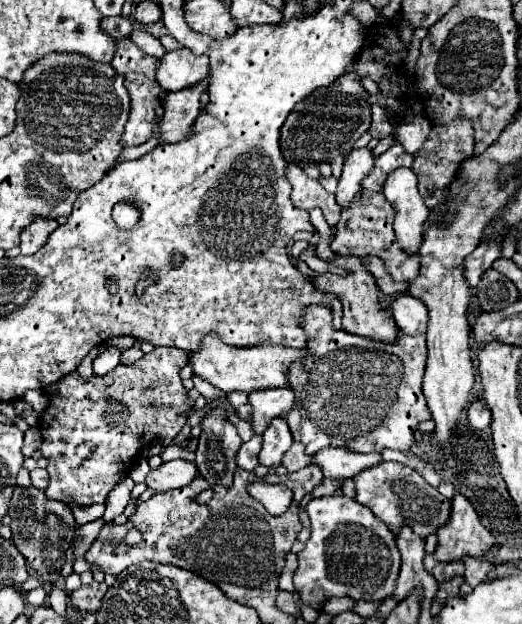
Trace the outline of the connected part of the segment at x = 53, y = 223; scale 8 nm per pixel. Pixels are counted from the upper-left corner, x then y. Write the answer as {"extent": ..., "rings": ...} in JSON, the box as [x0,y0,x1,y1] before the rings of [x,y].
{"extent":[21,220,57,254],"rings":[[[35,220],[35,224],[29,224],[29,228],[21,232],[21,254],[35,254],[57,226],[57,220]]]}

